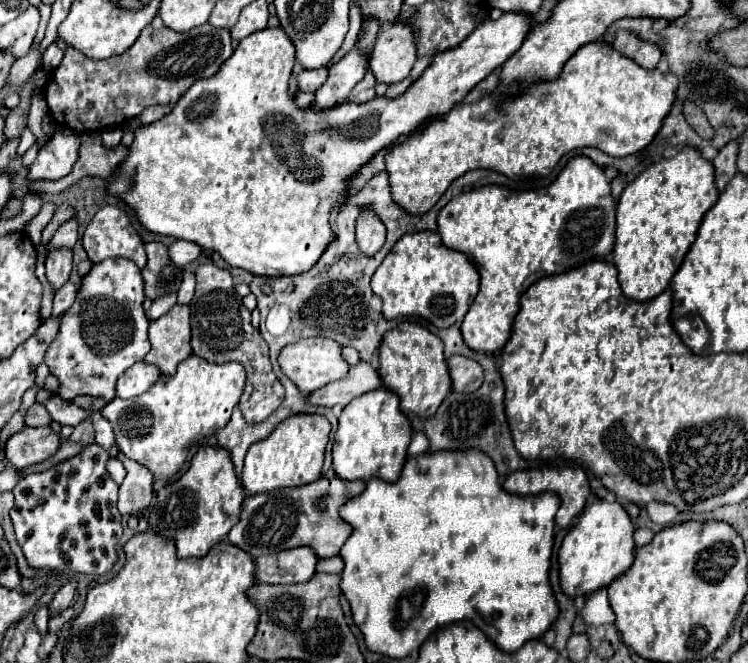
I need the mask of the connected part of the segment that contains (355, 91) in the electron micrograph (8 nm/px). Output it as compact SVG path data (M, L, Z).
M366 70L364 78L352 88L350 96L348 96L348 102L354 102L354 104L362 104L362 102L368 102L376 96L374 92L374 86L376 86L376 78L372 74L372 70Z

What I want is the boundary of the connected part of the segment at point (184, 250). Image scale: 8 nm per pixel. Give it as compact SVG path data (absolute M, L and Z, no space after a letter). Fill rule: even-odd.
M176 240L174 244L168 246L168 256L170 256L172 264L178 268L184 268L192 260L196 260L200 256L200 252L202 252L202 248L188 240Z

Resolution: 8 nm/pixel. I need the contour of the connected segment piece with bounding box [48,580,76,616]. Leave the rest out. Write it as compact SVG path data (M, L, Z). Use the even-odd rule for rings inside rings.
M74 580L66 582L66 584L56 592L56 596L52 598L52 602L48 604L48 616L52 616L52 614L56 616L56 614L60 614L62 610L66 610L66 608L70 606L70 602L72 602L74 590L76 590L76 582L74 582Z

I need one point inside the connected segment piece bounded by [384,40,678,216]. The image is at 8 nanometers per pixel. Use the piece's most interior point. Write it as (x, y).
(602, 99)

